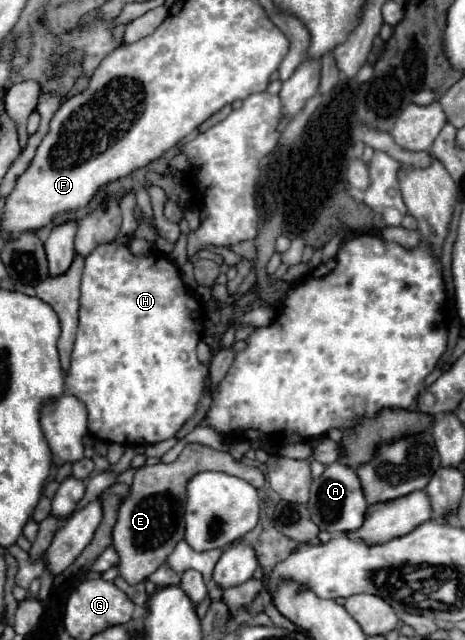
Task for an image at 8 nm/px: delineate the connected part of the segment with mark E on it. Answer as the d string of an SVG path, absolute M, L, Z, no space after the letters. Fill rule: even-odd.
M187 444L181 456L171 464L159 462L155 466L139 468L131 484L131 492L119 508L117 524L113 528L113 546L119 552L119 570L121 578L127 584L139 584L147 580L147 576L151 576L161 564L165 564L167 554L171 554L171 550L175 550L175 546L183 540L185 532L183 506L185 506L187 482L195 474L205 470L217 470L243 478L245 482L251 482L251 486L255 488L261 488L265 482L263 472L257 466L239 464L231 458L229 452L213 450L203 444Z

